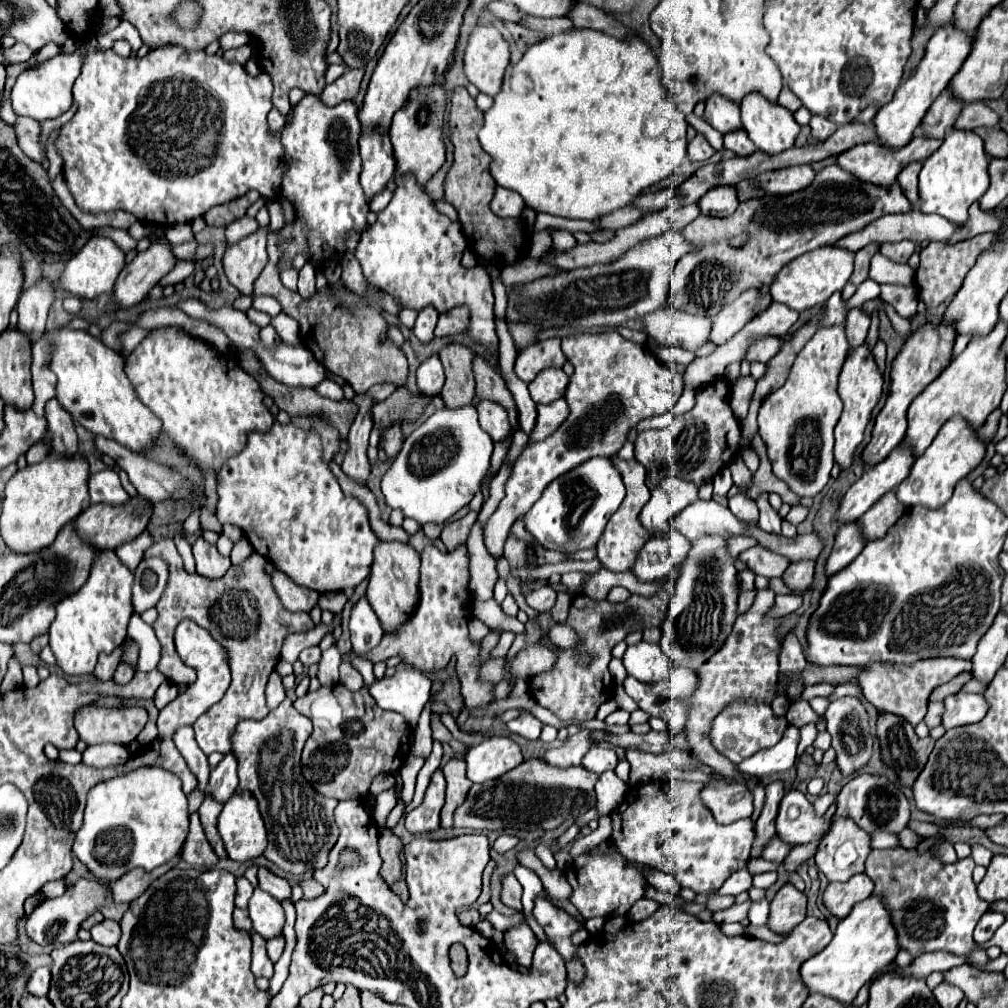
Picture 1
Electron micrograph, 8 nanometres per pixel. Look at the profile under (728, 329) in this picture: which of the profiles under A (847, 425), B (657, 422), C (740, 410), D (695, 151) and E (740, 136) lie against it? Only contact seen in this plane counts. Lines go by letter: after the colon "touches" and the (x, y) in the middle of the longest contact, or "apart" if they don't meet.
A: apart
B: apart
C: apart
D: apart
E: apart

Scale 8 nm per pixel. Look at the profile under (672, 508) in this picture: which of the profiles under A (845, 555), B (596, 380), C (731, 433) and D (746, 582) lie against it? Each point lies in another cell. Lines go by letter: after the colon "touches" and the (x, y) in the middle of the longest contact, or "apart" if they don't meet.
A: apart
B: apart
C: touches (678, 478)
D: apart

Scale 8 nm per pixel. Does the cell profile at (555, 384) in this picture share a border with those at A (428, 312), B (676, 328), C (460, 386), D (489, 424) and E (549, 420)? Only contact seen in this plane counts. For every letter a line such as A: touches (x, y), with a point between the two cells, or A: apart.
A: apart
B: apart
C: apart
D: apart
E: touches (549, 402)

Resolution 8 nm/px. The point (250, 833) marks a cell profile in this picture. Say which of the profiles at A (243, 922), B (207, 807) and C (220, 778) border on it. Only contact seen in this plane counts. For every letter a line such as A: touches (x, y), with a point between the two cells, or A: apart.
A: apart
B: touches (220, 833)
C: touches (231, 796)

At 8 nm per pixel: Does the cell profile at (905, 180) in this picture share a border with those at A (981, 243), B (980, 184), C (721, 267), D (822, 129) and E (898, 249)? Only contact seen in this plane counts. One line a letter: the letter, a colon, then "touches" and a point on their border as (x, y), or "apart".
A: apart
B: touches (918, 186)
C: touches (904, 194)
D: apart
E: apart

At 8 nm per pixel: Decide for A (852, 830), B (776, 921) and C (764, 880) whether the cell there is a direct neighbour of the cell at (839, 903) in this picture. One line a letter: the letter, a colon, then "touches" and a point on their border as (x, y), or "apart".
A: touches (849, 878)
B: apart
C: apart

